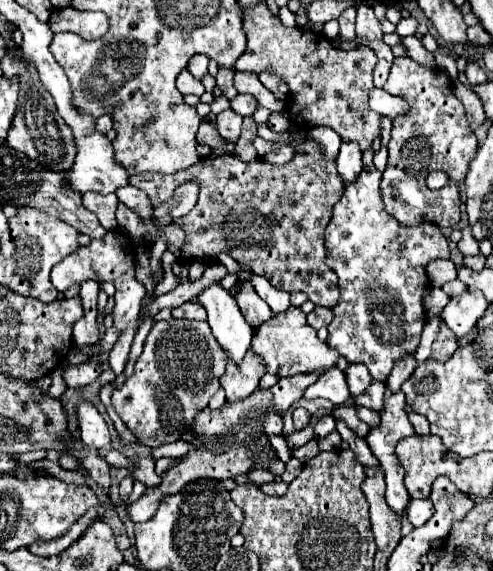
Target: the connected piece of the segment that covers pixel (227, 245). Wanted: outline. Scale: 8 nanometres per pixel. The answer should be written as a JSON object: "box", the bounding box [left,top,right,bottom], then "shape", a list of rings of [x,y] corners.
{"box":[129,140,344,308],"shape":[[[306,140],[304,148],[304,154],[296,154],[284,166],[276,166],[262,160],[242,162],[234,154],[224,154],[218,158],[208,158],[204,162],[200,160],[192,168],[174,174],[142,172],[130,176],[129,184],[148,194],[152,208],[158,208],[162,202],[170,200],[174,190],[186,182],[196,182],[200,186],[198,202],[188,212],[188,216],[182,216],[162,226],[162,236],[166,238],[168,252],[172,252],[182,262],[194,262],[204,258],[212,258],[212,262],[216,262],[218,254],[222,252],[230,254],[240,264],[250,264],[258,260],[258,274],[268,278],[274,288],[284,288],[286,292],[304,292],[310,302],[332,308],[338,302],[338,280],[336,274],[326,266],[324,228],[330,222],[332,206],[340,200],[344,190],[334,162],[324,160],[322,150],[312,140]]]}

